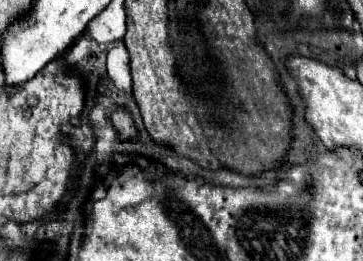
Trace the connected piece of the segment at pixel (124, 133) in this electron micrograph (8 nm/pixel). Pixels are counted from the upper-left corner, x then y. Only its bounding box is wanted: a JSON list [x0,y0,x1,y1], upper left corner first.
[111,108,137,138]

